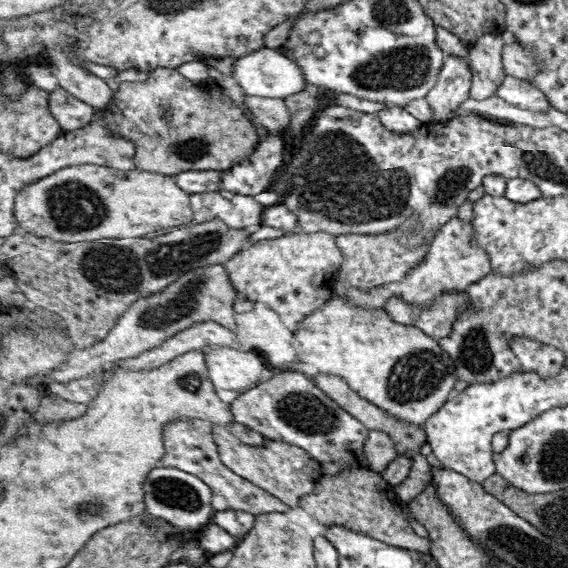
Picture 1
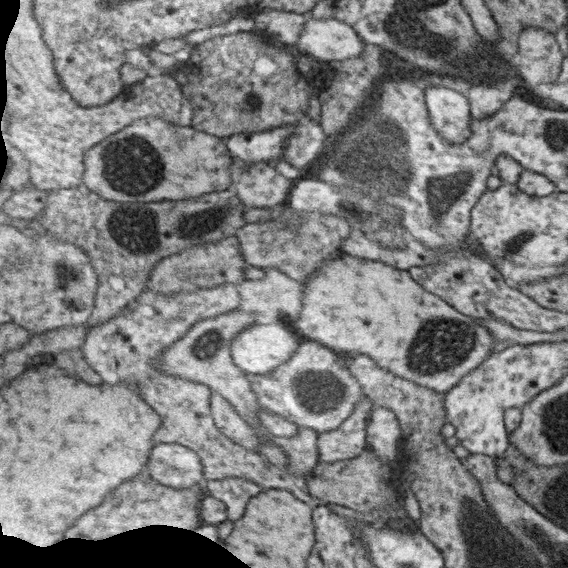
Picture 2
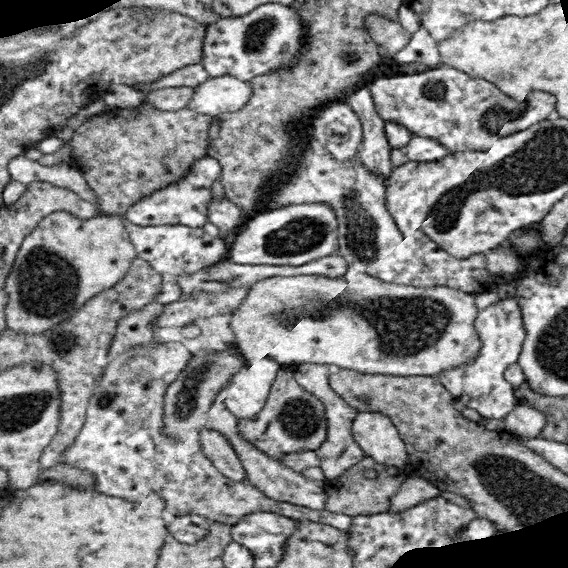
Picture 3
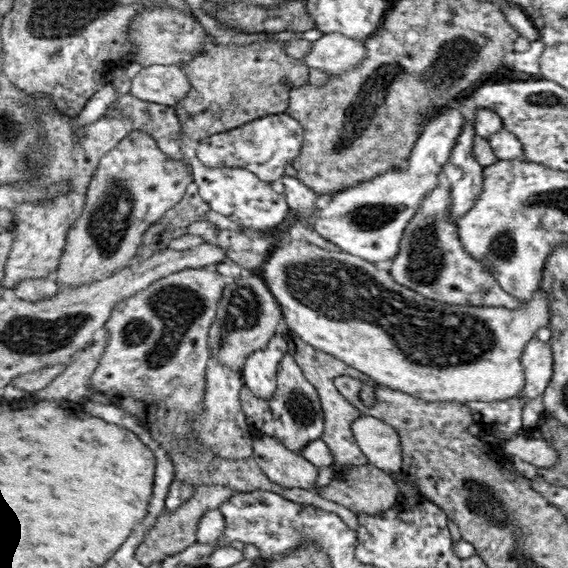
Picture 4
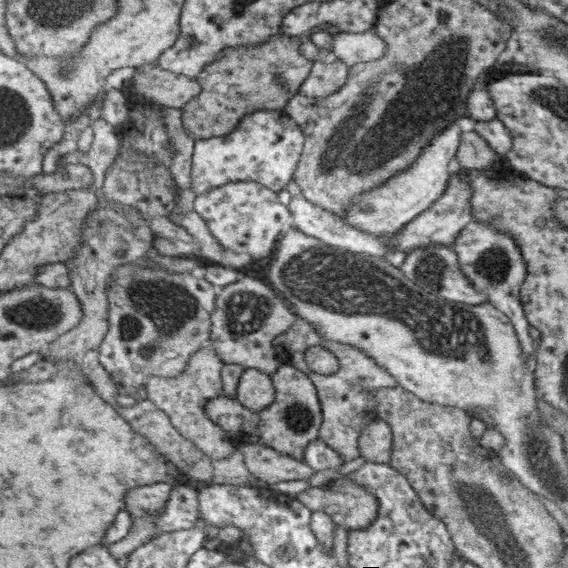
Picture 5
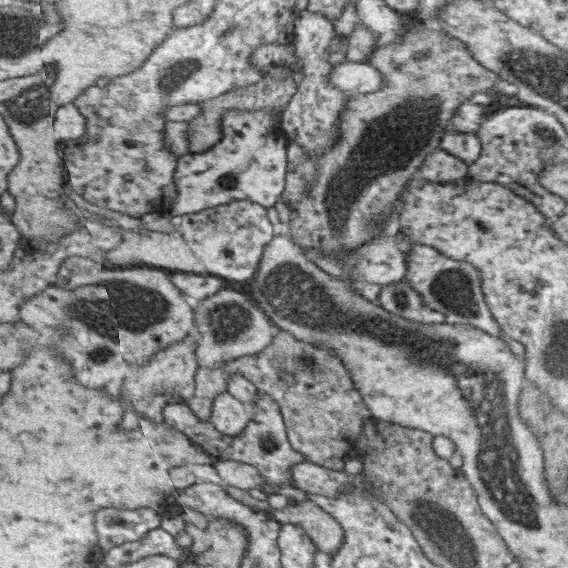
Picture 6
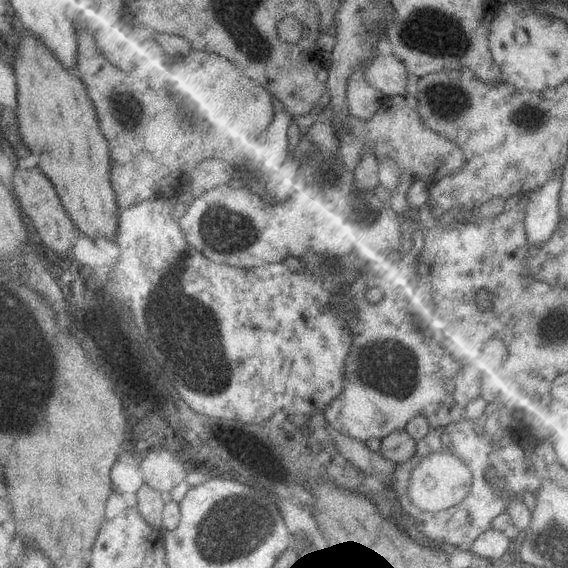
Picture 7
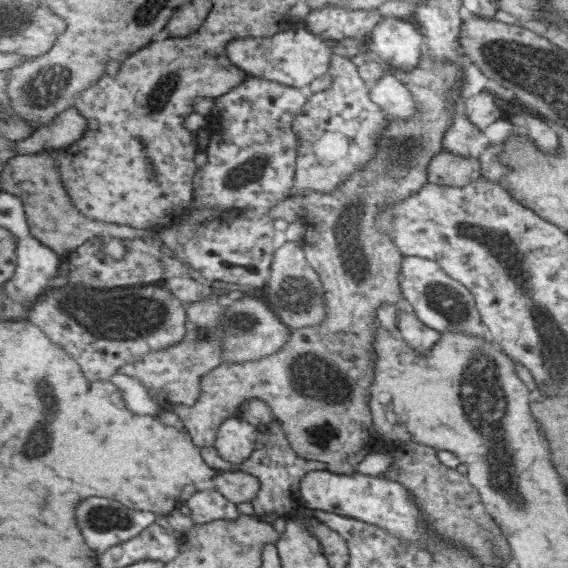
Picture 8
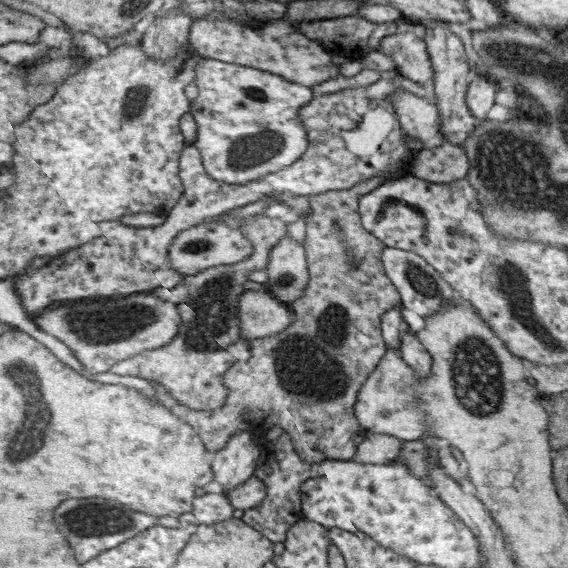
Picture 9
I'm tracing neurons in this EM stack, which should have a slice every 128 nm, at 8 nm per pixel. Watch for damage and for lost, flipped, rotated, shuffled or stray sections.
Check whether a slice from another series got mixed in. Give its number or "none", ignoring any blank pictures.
7

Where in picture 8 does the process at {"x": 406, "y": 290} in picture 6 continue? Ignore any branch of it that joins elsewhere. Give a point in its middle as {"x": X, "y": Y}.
{"x": 421, "y": 339}

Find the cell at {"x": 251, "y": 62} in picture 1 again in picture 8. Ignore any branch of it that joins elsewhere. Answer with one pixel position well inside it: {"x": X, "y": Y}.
{"x": 389, "y": 91}

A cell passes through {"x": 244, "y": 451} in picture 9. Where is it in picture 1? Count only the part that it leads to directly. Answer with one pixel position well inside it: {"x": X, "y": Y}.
{"x": 233, "y": 371}

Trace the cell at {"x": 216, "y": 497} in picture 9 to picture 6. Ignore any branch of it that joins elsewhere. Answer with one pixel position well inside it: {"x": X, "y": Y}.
{"x": 263, "y": 567}

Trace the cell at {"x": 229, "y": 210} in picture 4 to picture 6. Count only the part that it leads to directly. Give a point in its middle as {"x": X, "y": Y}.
{"x": 231, "y": 238}

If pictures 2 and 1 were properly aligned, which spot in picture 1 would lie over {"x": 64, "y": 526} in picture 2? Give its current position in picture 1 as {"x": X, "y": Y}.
{"x": 68, "y": 563}

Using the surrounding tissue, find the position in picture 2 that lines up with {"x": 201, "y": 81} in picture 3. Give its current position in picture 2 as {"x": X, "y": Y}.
{"x": 334, "y": 25}

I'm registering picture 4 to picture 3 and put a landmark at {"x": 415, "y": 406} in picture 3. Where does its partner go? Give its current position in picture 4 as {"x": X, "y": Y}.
{"x": 420, "y": 418}

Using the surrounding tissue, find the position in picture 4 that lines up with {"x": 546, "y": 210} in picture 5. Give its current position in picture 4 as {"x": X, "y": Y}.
{"x": 545, "y": 198}

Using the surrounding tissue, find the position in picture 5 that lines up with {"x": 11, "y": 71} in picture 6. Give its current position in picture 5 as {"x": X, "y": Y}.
{"x": 46, "y": 36}

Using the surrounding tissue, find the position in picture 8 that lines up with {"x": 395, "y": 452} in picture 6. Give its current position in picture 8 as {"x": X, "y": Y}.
{"x": 400, "y": 460}

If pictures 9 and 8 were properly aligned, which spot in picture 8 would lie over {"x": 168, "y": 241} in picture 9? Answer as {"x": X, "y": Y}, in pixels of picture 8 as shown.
{"x": 175, "y": 253}

